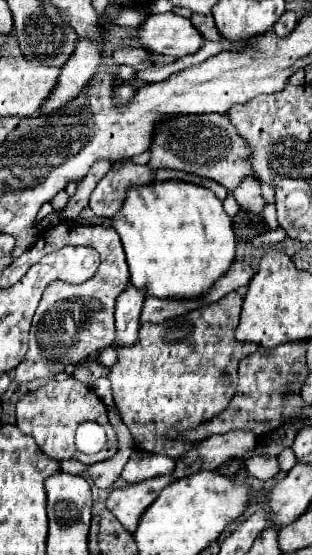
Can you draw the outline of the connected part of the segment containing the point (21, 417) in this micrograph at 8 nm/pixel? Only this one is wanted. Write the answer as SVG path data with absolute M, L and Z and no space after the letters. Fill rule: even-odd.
M74 377L64 379L64 381L50 381L42 387L38 387L36 391L26 393L16 405L16 427L24 435L30 435L46 455L50 455L52 459L58 459L58 461L74 457L74 459L82 461L84 465L92 465L92 463L100 463L100 461L114 457L118 451L118 437L116 437L112 425L108 423L104 403L98 399L98 395L90 387L84 387ZM84 421L96 421L108 429L108 443L96 455L84 455L74 445L76 427Z

